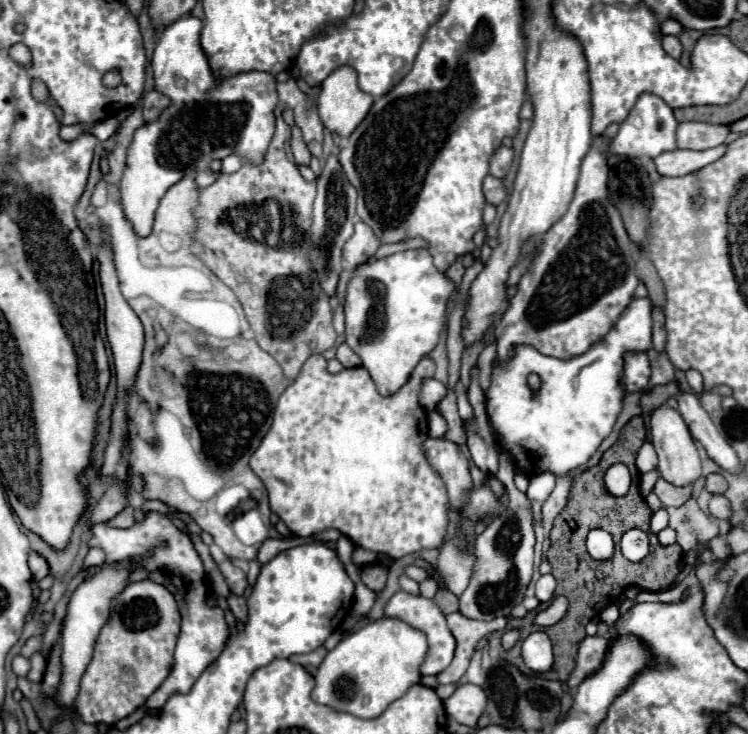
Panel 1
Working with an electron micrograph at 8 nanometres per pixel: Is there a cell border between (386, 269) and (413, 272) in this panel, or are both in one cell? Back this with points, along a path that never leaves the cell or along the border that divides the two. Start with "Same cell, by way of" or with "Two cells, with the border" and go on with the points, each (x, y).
Same cell, by way of (399, 270)

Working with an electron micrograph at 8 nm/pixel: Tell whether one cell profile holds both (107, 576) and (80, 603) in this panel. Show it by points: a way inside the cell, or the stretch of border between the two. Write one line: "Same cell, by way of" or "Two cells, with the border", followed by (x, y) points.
Same cell, by way of (93, 594)

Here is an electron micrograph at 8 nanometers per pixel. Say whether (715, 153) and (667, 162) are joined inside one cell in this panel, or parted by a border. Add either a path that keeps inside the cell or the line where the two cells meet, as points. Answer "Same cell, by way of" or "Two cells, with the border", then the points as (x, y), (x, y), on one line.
Same cell, by way of (690, 159)

